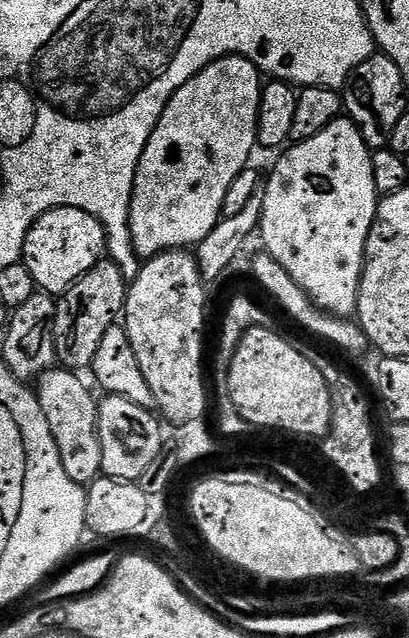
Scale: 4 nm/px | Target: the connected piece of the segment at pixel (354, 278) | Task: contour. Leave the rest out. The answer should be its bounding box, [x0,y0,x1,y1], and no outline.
[258,116,381,318]

